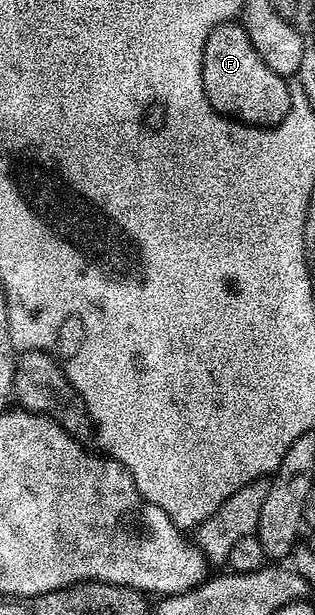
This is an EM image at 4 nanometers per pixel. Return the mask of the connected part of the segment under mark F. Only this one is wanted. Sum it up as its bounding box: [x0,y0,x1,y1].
[203,20,293,127]

